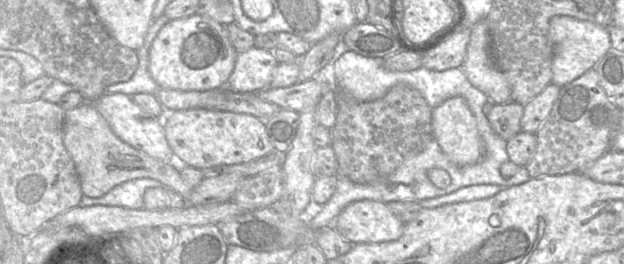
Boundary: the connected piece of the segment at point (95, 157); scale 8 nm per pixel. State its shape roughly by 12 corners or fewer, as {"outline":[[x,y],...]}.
{"outline":[[91,102],[65,111],[63,143],[82,193],[139,178],[186,200],[176,160],[118,138]]}

